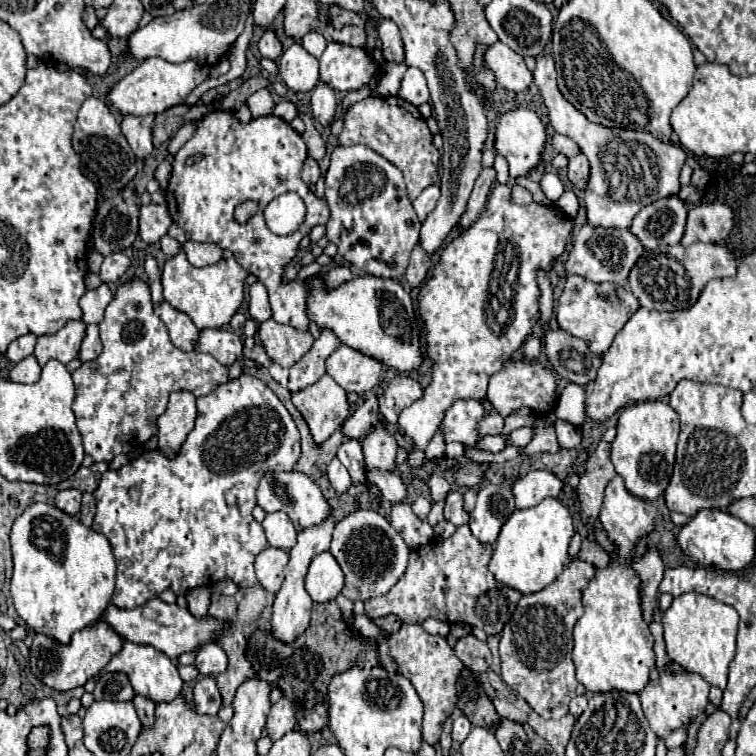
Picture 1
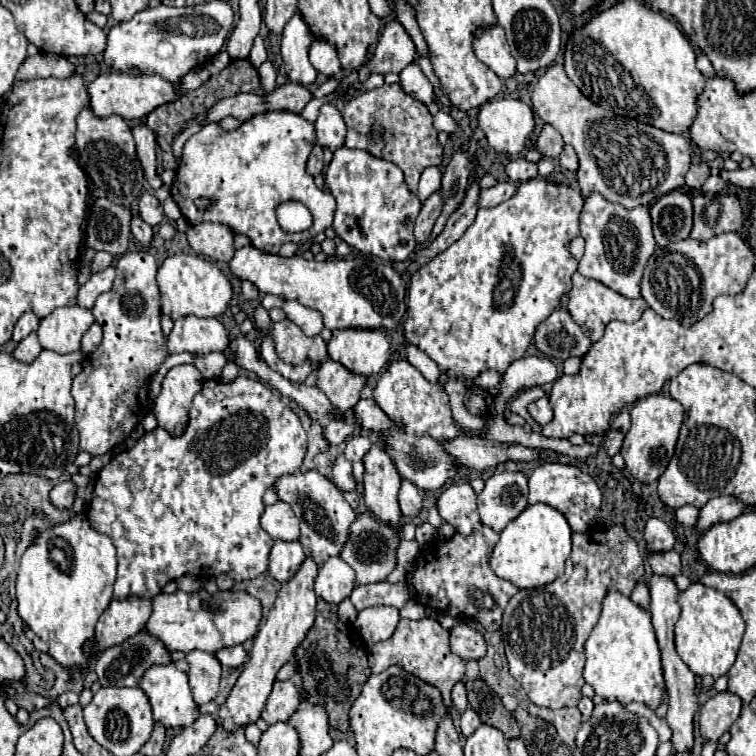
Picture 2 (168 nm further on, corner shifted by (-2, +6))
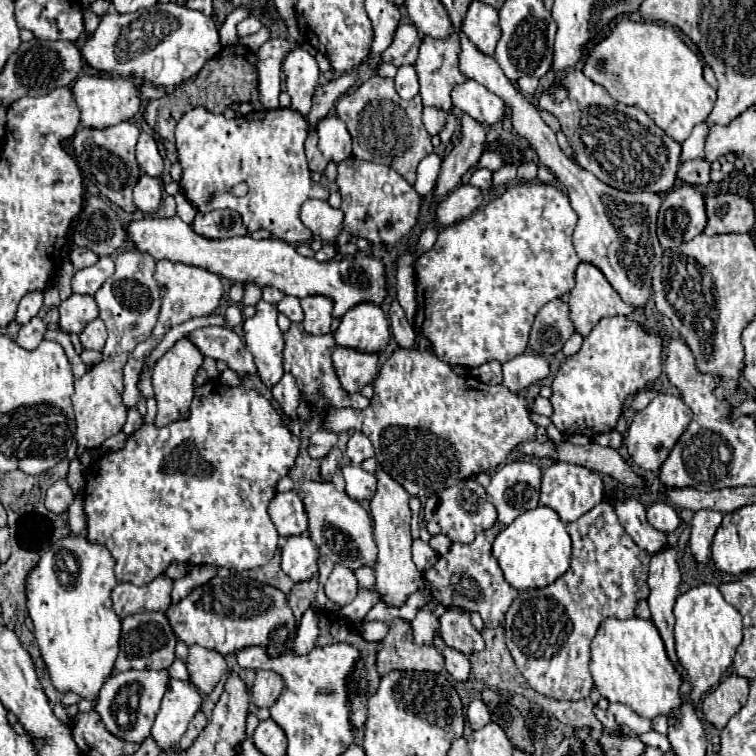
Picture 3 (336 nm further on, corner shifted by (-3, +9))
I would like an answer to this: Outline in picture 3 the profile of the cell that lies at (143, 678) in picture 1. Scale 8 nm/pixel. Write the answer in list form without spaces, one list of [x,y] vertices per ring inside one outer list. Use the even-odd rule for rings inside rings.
[[[170,679],[170,691],[162,699],[162,707],[152,725],[150,737],[160,751],[170,751],[178,745],[188,723],[200,709],[202,697],[188,681]]]

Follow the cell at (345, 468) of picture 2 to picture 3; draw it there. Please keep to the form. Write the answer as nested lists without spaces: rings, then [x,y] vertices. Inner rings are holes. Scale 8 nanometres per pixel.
[[[348,465],[342,469],[346,479],[346,493],[356,501],[370,501],[376,489],[376,477],[366,473],[360,465]]]

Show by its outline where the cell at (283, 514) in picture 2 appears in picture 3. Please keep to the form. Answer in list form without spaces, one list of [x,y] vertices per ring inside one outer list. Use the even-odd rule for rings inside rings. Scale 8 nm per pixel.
[[[296,491],[276,493],[268,505],[268,513],[270,513],[270,519],[276,525],[278,533],[284,537],[302,535],[308,529],[306,509]]]

